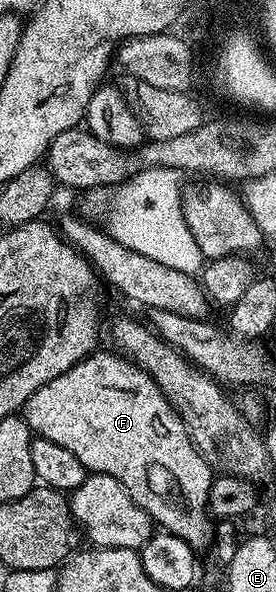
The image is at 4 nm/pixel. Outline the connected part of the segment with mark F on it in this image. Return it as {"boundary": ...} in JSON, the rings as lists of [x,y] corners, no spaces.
{"boundary":[[[91,353],[68,372],[56,376],[44,388],[40,388],[27,400],[24,407],[26,423],[35,435],[68,448],[76,460],[90,474],[107,474],[120,480],[128,496],[144,512],[149,514],[163,531],[175,534],[191,546],[195,552],[209,547],[216,533],[215,523],[208,513],[210,486],[214,483],[215,471],[200,456],[192,444],[180,416],[168,404],[160,388],[150,376],[129,358],[117,353]]]}

